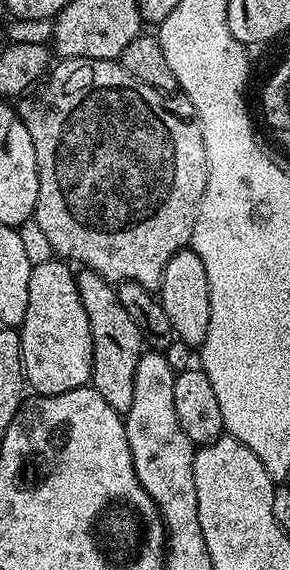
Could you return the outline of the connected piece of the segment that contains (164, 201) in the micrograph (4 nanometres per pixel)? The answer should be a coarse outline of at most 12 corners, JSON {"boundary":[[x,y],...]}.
{"boundary":[[60,59],[19,100],[59,258],[159,292],[206,145],[186,97]]}

